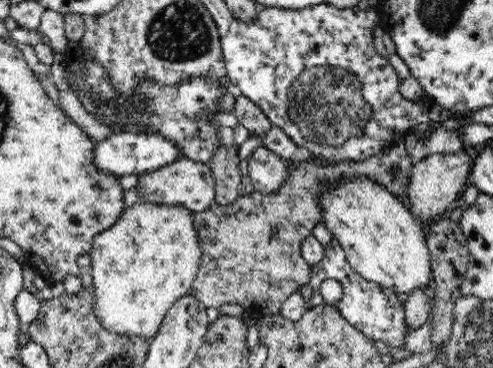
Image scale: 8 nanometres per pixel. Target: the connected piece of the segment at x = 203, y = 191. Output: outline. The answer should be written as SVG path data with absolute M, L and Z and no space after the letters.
M180 158L175 163L162 167L160 170L137 175L135 188L139 202L169 207L181 205L195 214L209 208L211 202L216 198L215 186L216 182L210 166Z

